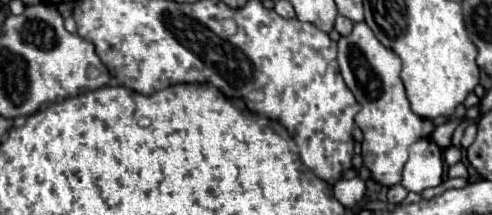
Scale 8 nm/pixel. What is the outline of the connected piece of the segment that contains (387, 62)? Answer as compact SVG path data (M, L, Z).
M365 22L355 24L353 32L341 36L339 40L339 66L341 74L355 94L361 110L355 118L355 124L363 130L363 160L371 170L373 178L385 186L399 184L407 162L407 148L419 138L427 138L433 132L431 120L425 120L411 112L409 100L405 98L405 90L401 84L401 60L399 56L385 48L371 28Z

